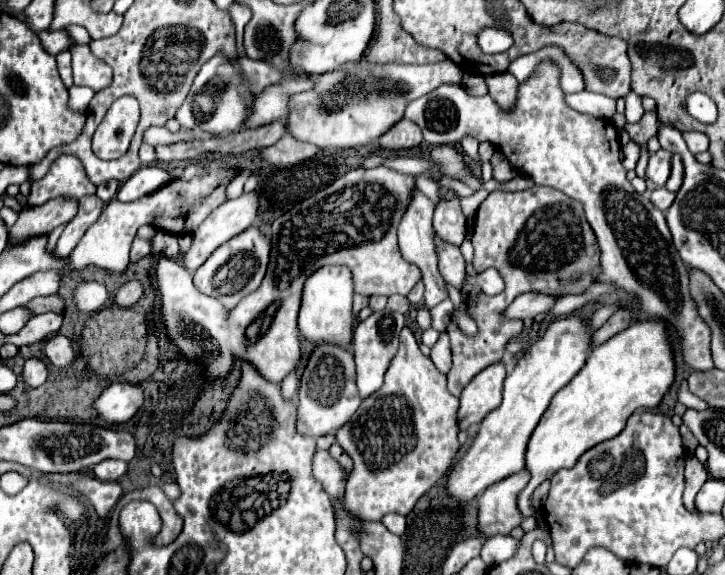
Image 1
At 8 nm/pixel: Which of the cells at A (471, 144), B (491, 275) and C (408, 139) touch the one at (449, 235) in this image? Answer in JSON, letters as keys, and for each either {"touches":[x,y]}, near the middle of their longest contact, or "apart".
{"A":"apart","B":"apart","C":"apart"}

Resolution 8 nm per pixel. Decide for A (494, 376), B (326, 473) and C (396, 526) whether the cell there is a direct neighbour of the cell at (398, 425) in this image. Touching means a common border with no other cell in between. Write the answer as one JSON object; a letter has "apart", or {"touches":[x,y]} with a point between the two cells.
{"A":{"touches":[456,415]},"B":{"touches":[344,490]},"C":{"touches":[393,513]}}

